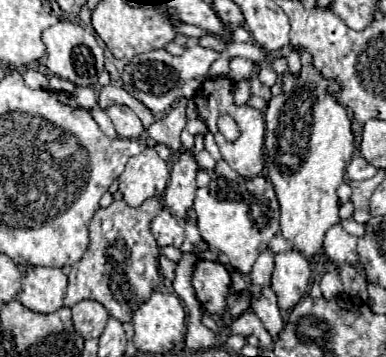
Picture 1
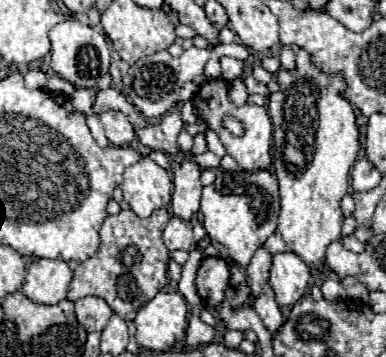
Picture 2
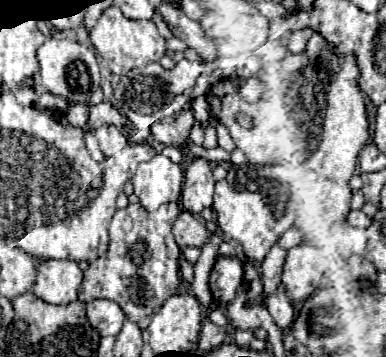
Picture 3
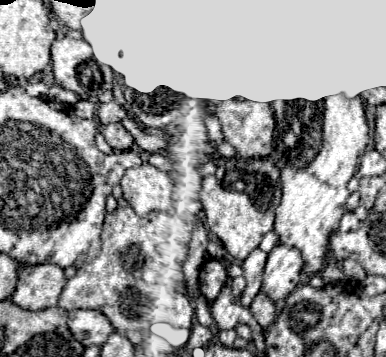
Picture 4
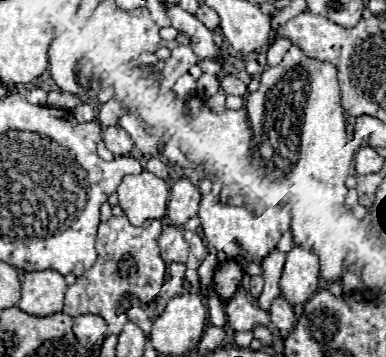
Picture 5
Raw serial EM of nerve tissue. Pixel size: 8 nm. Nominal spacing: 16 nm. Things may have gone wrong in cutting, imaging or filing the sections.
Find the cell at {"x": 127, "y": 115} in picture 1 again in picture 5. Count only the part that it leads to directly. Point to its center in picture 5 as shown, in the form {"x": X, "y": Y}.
{"x": 117, "y": 141}

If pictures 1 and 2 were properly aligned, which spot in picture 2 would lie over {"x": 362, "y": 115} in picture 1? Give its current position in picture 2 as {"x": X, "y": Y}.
{"x": 365, "y": 110}

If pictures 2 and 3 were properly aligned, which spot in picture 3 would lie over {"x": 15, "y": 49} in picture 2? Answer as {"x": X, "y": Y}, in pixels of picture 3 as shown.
{"x": 3, "y": 68}

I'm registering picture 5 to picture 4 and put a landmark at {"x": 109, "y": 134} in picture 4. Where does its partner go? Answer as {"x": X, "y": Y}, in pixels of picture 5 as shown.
{"x": 109, "y": 138}

